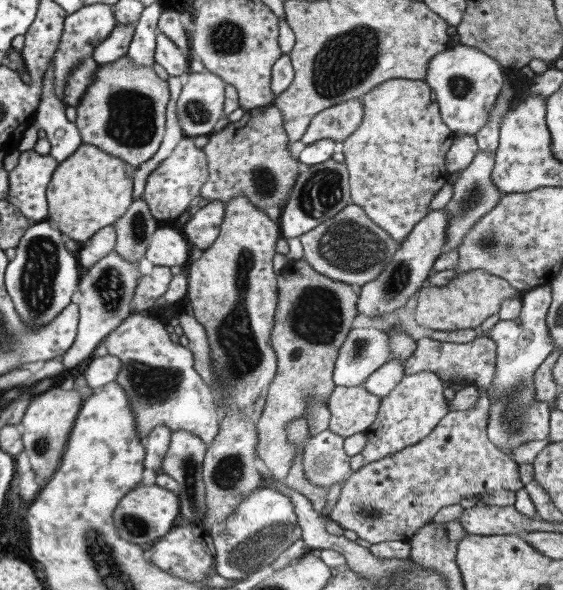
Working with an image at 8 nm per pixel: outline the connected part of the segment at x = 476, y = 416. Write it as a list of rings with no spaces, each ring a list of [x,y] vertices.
[[[476,386],[476,389],[479,394],[478,402],[472,409],[449,410],[436,427],[416,444],[402,448],[373,463],[364,462],[357,471],[350,472],[327,518],[343,530],[352,530],[358,538],[370,544],[386,541],[407,543],[420,527],[433,520],[433,516],[443,506],[458,504],[462,498],[480,495],[482,492],[486,493],[486,490],[522,489],[524,484],[519,479],[517,464],[487,439],[486,426],[492,403],[486,397],[486,389],[479,386]]]

